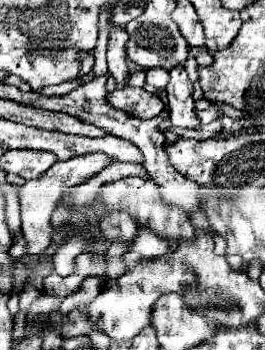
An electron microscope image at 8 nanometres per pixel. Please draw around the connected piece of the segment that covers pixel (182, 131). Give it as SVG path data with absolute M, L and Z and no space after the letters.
M213 120L211 124L199 126L197 130L191 130L187 128L172 127L173 132L177 132L177 135L181 138L189 138L193 140L209 140L209 138L215 138L221 134L221 122L219 120Z

